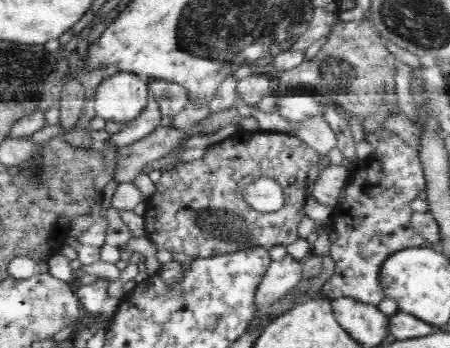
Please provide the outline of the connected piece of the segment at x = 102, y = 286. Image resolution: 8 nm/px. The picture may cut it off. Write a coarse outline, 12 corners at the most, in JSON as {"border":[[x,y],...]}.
{"border":[[108,279],[76,284],[74,293],[89,314],[112,317],[121,301],[109,297]]}

